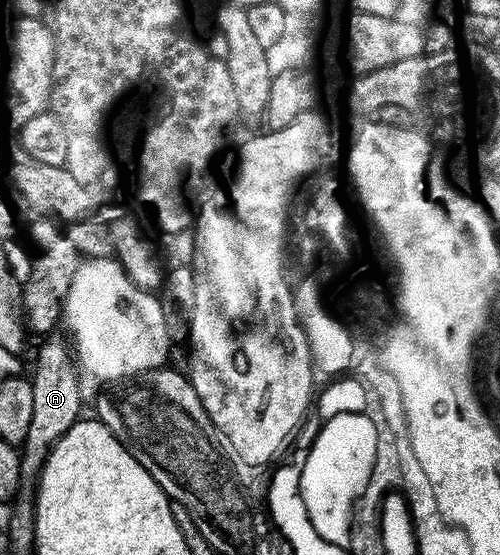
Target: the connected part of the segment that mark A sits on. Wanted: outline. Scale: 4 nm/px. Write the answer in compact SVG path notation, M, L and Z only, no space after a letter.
M50 337L38 351L38 360L34 363L34 375L29 376L32 385L32 425L28 425L28 437L22 442L22 487L35 486L42 466L46 464L46 455L51 447L72 425L77 423L82 411L82 387L76 360L71 348L60 340Z

